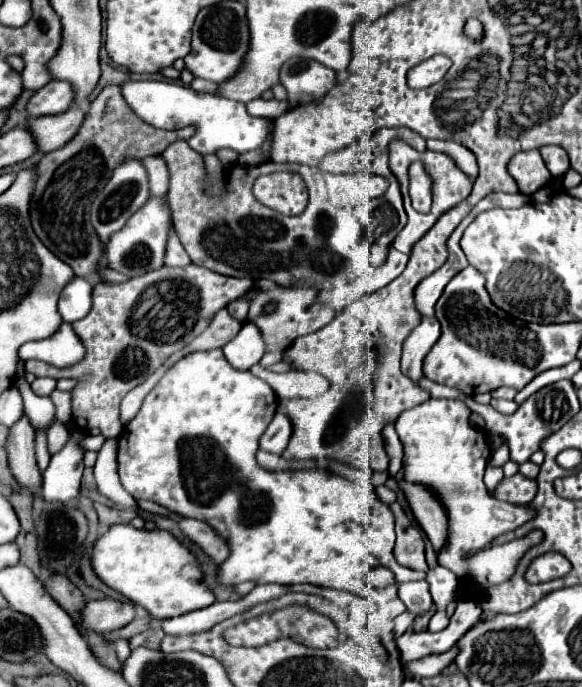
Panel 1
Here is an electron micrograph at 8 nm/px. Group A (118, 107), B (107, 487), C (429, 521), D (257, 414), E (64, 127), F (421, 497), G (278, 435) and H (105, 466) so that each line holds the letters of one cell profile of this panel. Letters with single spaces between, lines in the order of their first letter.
A
B H
C F
D
E
G

